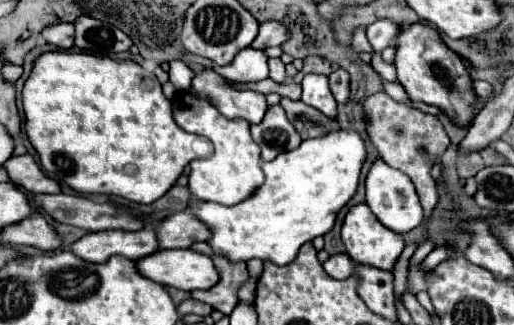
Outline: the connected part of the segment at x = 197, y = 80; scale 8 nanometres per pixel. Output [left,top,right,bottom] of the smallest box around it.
[193,70,267,124]

